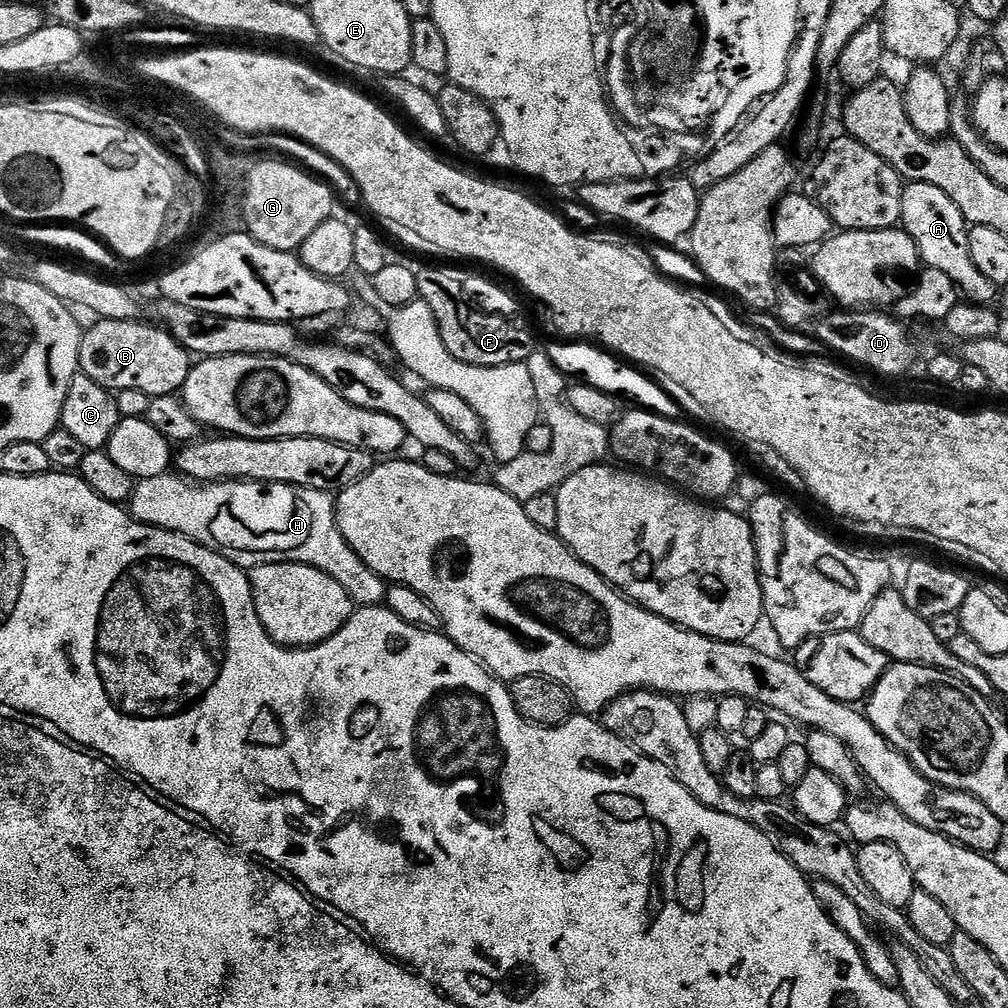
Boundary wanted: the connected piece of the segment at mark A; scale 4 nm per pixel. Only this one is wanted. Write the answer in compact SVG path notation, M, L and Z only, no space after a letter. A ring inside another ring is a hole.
M926 182L905 183L900 224L904 231L910 234L910 238L914 238L914 246L918 246L921 261L927 267L946 274L950 282L956 284L959 295L967 303L987 306L997 303L996 285L982 278L982 274L978 274L978 266L974 266L970 258L968 221L965 220L962 210L958 210L958 206L950 202L950 197L938 190L938 186L926 186Z

